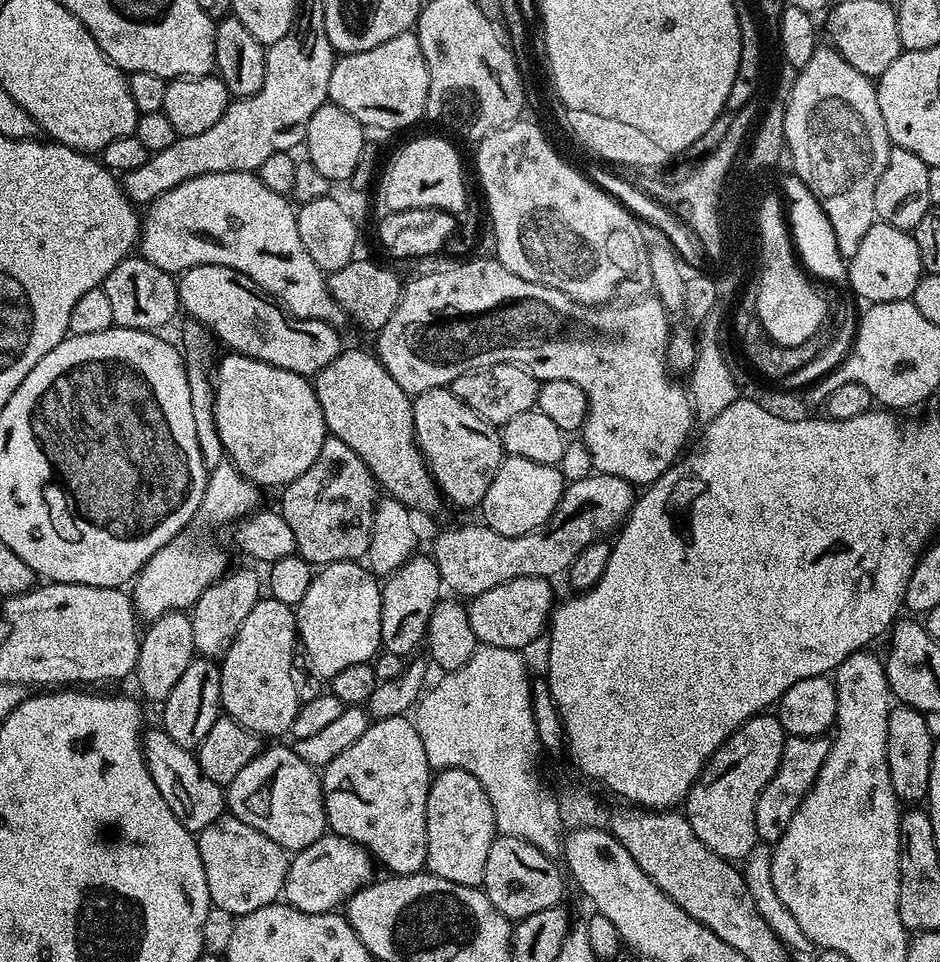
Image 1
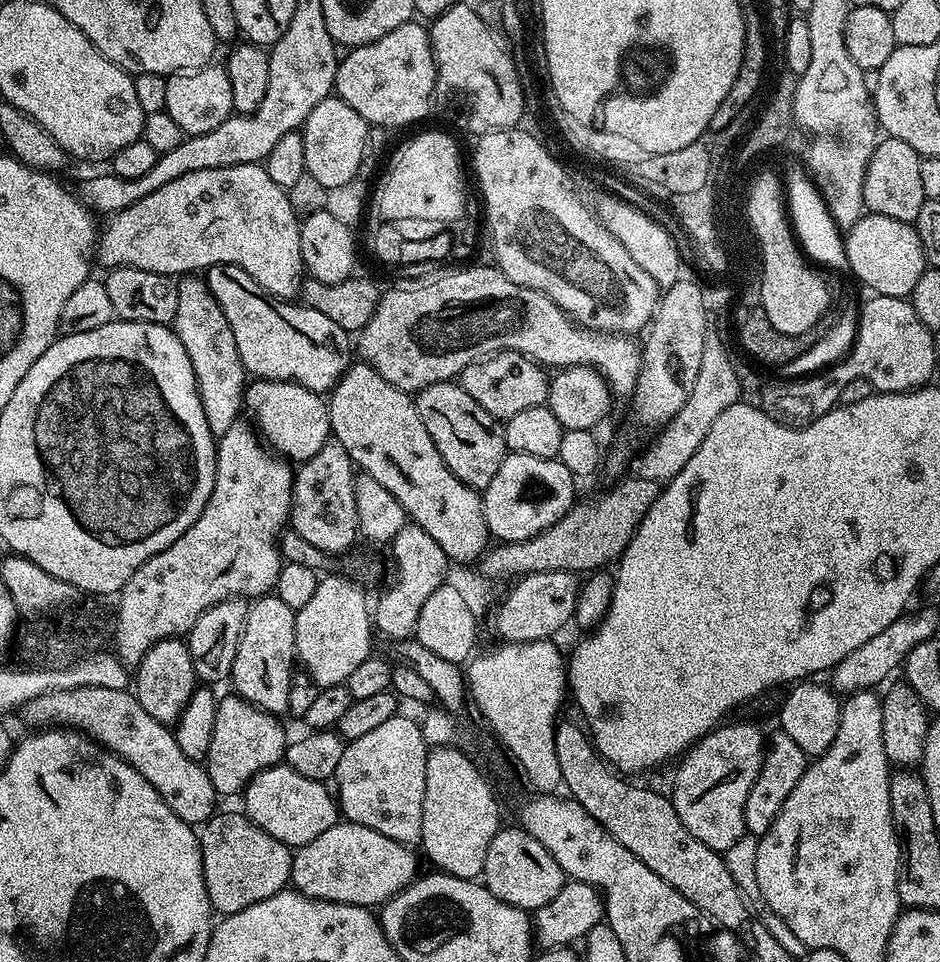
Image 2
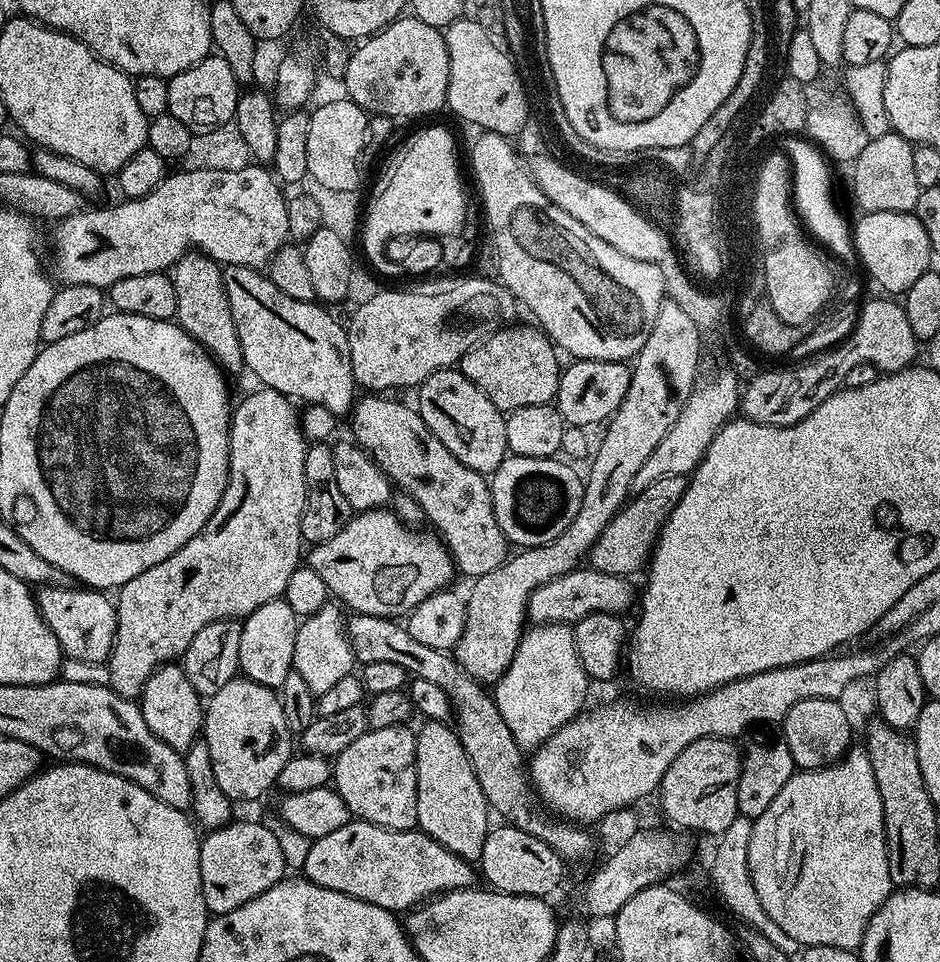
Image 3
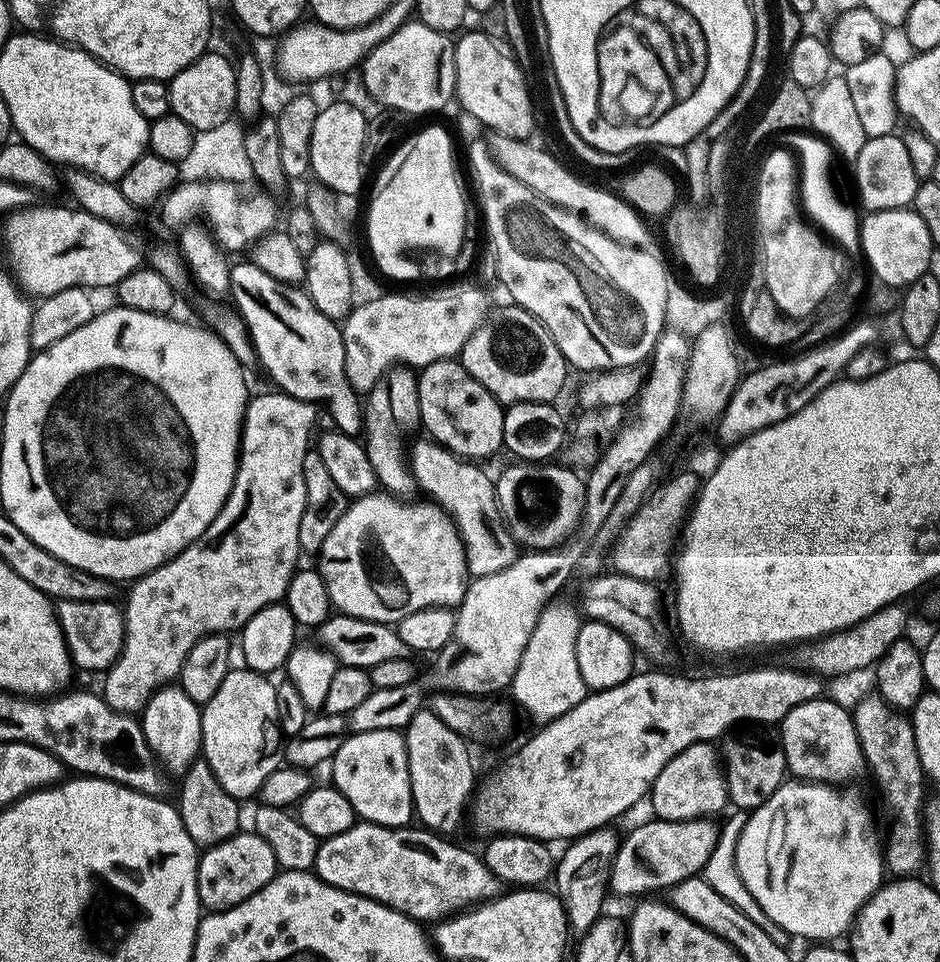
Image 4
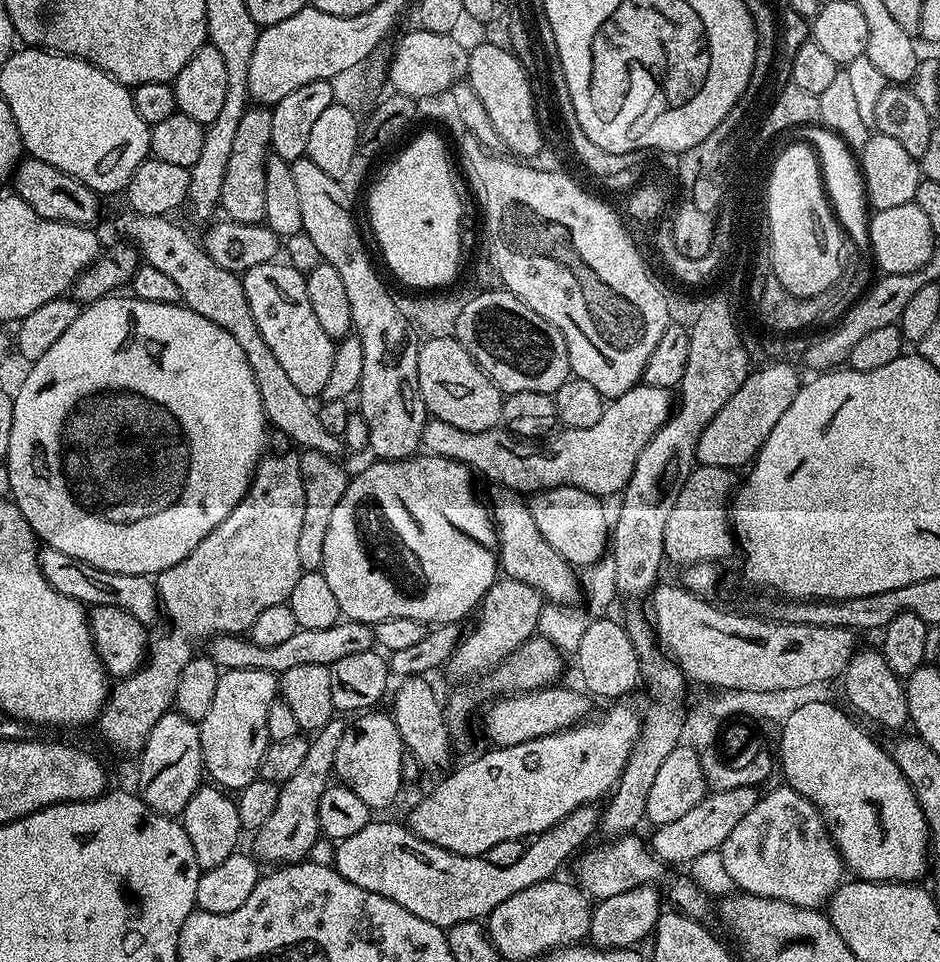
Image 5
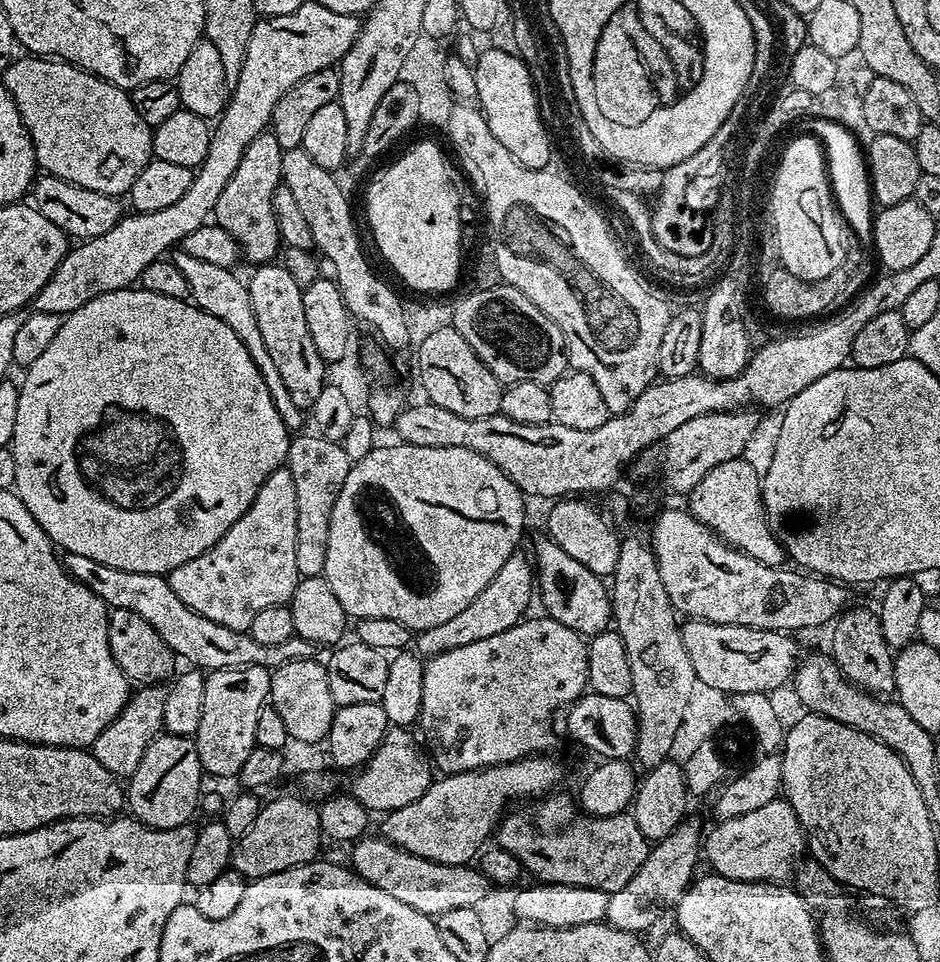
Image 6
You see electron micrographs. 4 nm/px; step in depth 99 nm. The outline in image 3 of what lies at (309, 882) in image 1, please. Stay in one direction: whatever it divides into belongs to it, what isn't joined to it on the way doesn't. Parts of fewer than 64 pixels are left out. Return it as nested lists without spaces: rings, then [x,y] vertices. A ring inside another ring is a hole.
[[[352,818],[347,824],[334,830],[334,834],[326,834],[322,838],[311,841],[307,846],[309,848],[304,856],[303,872],[306,879],[318,886],[326,886],[326,890],[338,890],[350,898],[358,898],[362,902],[382,906],[388,912],[404,914],[413,906],[431,901],[442,892],[470,888],[474,884],[473,865],[469,861],[446,850],[438,842],[434,842],[434,838],[419,830],[399,832],[393,828],[383,828],[365,820]]]

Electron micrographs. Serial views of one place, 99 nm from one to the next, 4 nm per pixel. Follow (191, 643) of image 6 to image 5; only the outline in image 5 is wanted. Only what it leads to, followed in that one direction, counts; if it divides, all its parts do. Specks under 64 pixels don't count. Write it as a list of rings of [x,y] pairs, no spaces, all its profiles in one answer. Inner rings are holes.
[[[47,546],[39,549],[38,559],[40,562],[40,570],[46,578],[46,582],[50,582],[50,586],[54,586],[54,590],[58,590],[58,594],[66,594],[66,598],[74,598],[85,606],[95,606],[97,604],[101,604],[102,606],[118,606],[118,610],[126,610],[126,614],[134,614],[134,618],[138,618],[138,622],[142,622],[145,626],[152,626],[152,623],[155,622],[156,612],[158,616],[158,609],[160,608],[160,598],[152,576],[139,576],[138,574],[118,574],[117,572],[111,572],[110,570],[98,570],[98,566],[90,566],[90,562],[82,562],[78,558],[70,558],[70,554],[62,554],[62,550],[54,550],[53,548]],[[344,618],[326,630],[299,629],[294,634],[290,634],[286,642],[278,646],[258,646],[244,634],[221,634],[211,637],[207,644],[206,654],[221,670],[253,668],[279,674],[294,666],[306,666],[307,664],[327,666],[338,662],[338,658],[346,658],[346,654],[367,652],[373,647],[374,632],[369,625],[362,624],[358,620]]]

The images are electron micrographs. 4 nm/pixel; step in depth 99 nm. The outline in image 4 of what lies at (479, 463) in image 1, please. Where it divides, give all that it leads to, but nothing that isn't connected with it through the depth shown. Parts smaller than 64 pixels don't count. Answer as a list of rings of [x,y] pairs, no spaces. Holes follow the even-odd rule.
[[[459,359],[435,360],[419,369],[418,402],[420,403],[420,423],[423,431],[435,443],[443,444],[449,452],[461,458],[480,458],[504,448],[504,408],[461,366]]]

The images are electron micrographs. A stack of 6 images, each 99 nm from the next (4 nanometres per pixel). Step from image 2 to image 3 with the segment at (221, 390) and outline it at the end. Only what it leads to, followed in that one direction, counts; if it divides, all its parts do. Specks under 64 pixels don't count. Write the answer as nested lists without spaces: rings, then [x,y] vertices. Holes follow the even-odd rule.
[[[198,251],[183,255],[171,271],[174,294],[177,299],[175,319],[227,373],[238,372],[245,367],[241,344],[234,326],[233,311],[230,310],[229,296],[226,294],[223,269],[216,261]]]

